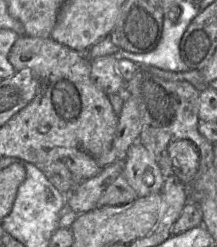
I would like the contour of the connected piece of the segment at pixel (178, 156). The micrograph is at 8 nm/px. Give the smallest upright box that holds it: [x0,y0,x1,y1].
[167,140,199,201]

